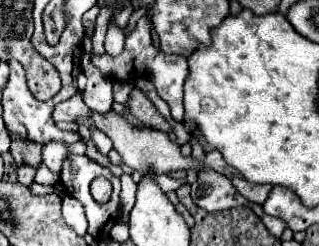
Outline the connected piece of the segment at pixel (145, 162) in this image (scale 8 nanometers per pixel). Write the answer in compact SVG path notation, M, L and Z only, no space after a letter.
M115 111L107 113L107 115L99 115L99 113L93 113L91 119L77 119L77 123L83 123L83 125L95 125L97 129L101 129L105 135L111 137L113 141L113 149L123 157L123 163L129 165L131 169L135 171L149 171L153 169L155 173L173 173L173 171L185 171L185 169L195 169L199 171L199 165L193 161L193 157L183 157L181 151L179 151L179 145L173 143L169 139L167 133L163 131L155 131L155 129L137 129L133 127L129 121L121 119Z

